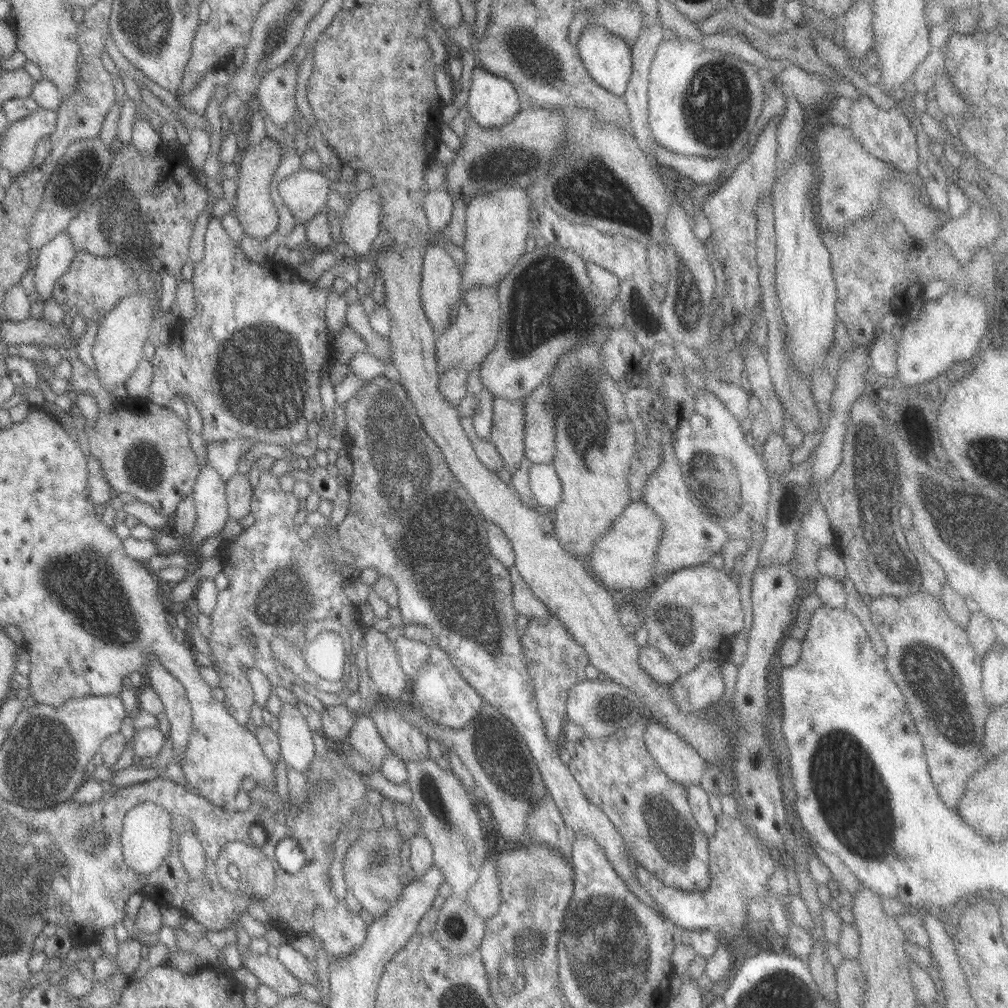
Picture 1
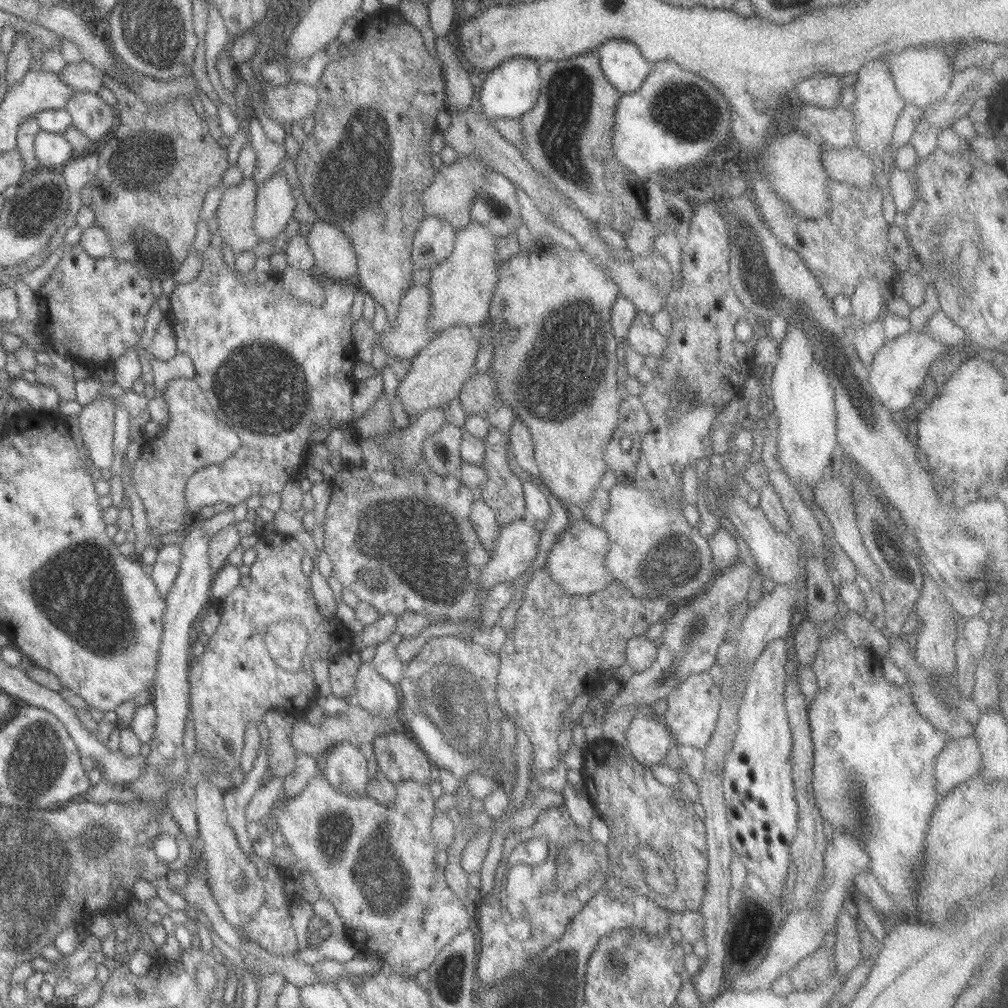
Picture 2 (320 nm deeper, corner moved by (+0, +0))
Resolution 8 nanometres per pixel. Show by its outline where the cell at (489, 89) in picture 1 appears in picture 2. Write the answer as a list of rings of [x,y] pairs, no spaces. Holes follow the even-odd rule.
[[[519,57],[502,62],[489,71],[480,89],[479,105],[481,115],[487,120],[519,118],[528,112],[537,101],[540,93],[538,65],[533,59]]]

